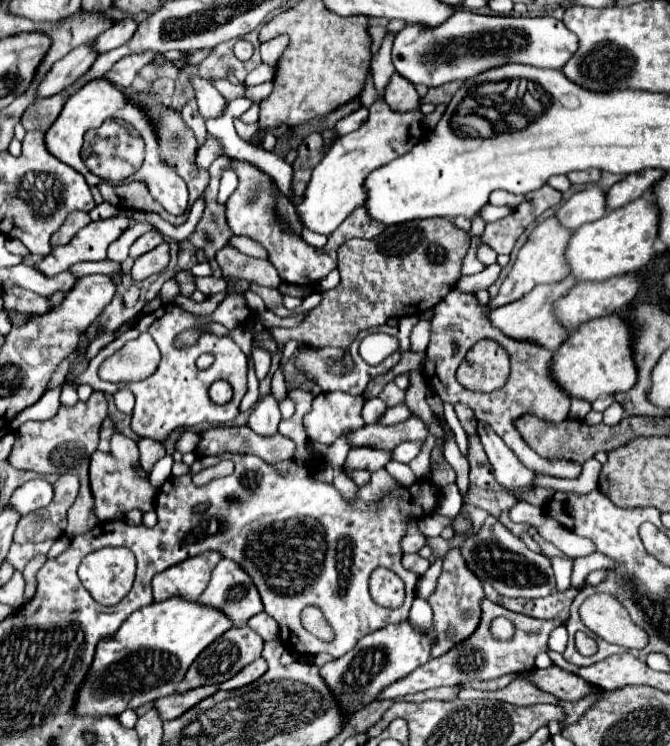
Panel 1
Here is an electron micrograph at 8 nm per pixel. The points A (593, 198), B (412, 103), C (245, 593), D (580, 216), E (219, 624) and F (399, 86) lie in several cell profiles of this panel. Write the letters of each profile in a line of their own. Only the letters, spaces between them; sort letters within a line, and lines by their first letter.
A D
B F
C
E

